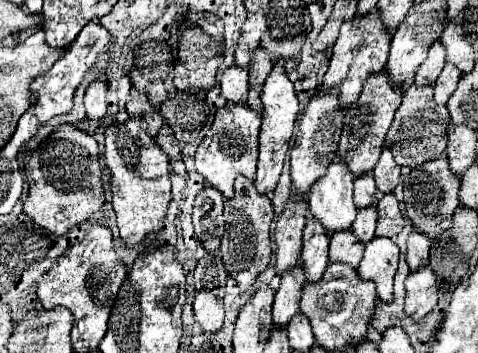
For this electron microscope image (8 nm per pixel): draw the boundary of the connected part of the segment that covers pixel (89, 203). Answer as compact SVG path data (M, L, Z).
M66 123L42 141L40 147L26 157L24 171L30 185L24 213L54 237L64 237L72 227L90 219L106 201L98 163L98 141L74 125Z

